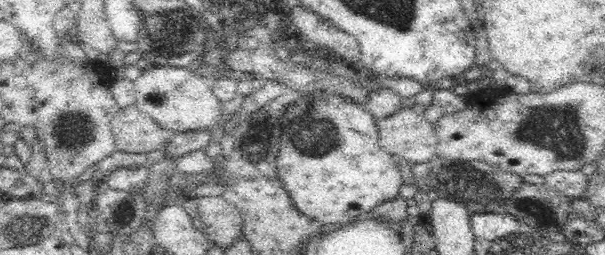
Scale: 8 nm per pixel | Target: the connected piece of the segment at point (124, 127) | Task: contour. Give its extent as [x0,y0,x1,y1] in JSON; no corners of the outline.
[111,104,170,154]

